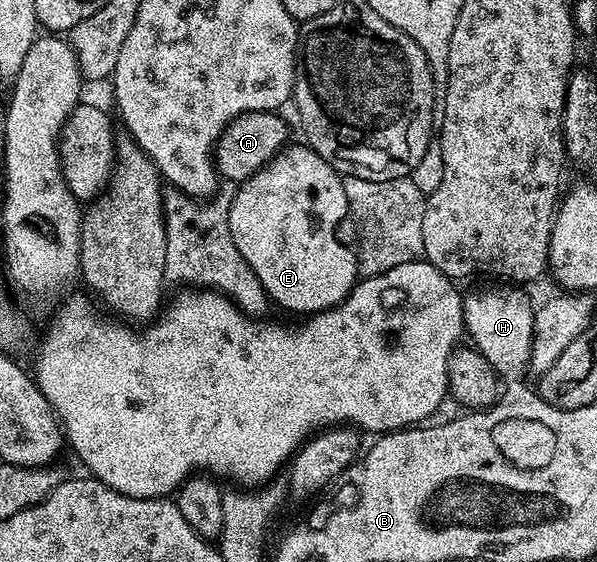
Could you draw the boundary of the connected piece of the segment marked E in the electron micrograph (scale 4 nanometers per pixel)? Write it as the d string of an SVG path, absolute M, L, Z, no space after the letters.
M300 143L301 145L294 144L286 146L276 155L272 163L266 165L260 172L255 172L249 180L243 181L237 187L240 189L237 190L236 197L232 200L232 205L230 203L227 205L226 211L228 213L228 225L230 226L230 238L234 238L234 246L238 246L238 254L242 254L242 258L246 258L246 262L254 270L258 282L262 282L264 293L267 294L269 301L273 305L281 304L288 312L315 314L324 312L328 308L333 308L335 304L342 303L350 294L350 290L354 287L358 279L356 253L338 235L340 223L344 221L344 217L348 214L348 203L346 202L346 192L341 173L336 173L332 169L335 167L329 161L323 160L314 149L305 146L303 143Z

